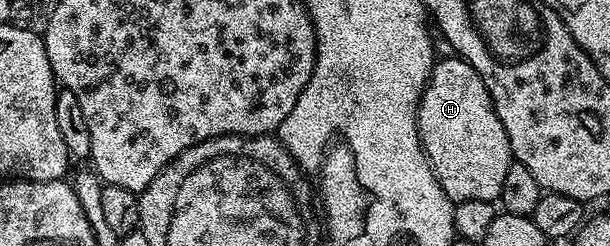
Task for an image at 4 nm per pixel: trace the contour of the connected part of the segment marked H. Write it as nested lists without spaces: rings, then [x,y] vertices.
[[[448,55],[448,58],[437,60],[428,77],[428,86],[420,97],[420,106],[416,112],[416,130],[420,136],[420,145],[428,157],[430,167],[442,187],[442,191],[453,201],[469,201],[482,199],[495,202],[502,191],[502,182],[506,179],[506,171],[514,163],[510,139],[506,135],[506,127],[502,127],[502,119],[498,119],[492,96],[484,85],[484,80],[470,67],[470,63],[461,57]]]

